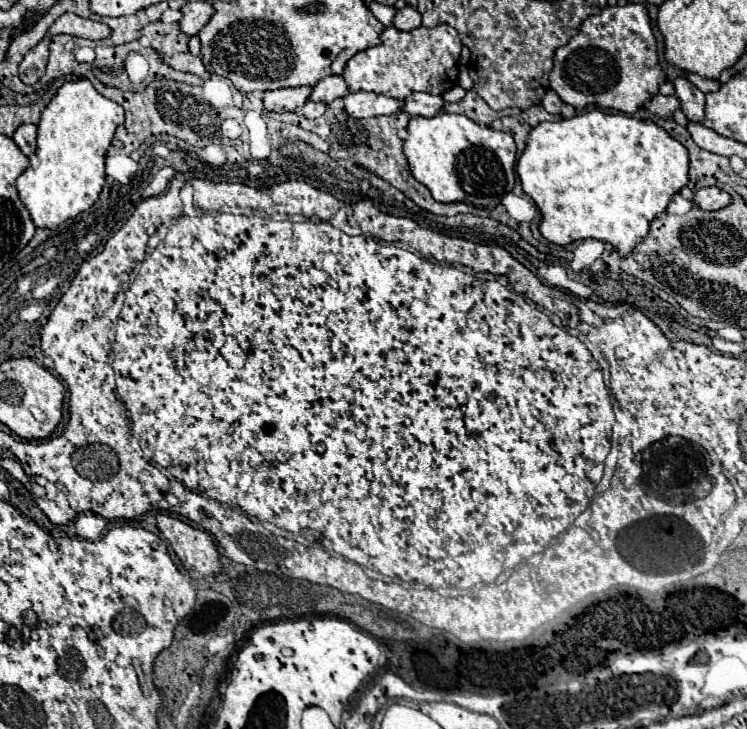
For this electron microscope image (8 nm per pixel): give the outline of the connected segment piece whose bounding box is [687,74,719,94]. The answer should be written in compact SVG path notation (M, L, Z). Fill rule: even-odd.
M687 74L687 80L693 82L703 94L709 94L709 92L717 92L719 90L719 82L717 80L703 80L701 76L691 76L691 74Z

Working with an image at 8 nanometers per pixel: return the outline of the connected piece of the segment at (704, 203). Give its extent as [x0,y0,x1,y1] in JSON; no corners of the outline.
[693,186,731,210]

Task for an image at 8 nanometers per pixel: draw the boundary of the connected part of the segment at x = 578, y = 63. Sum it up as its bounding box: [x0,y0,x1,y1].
[549,4,665,114]

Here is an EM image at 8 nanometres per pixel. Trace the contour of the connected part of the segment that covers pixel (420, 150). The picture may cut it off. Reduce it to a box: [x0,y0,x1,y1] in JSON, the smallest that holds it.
[403,114,515,210]

